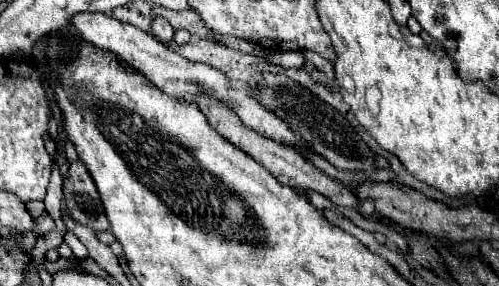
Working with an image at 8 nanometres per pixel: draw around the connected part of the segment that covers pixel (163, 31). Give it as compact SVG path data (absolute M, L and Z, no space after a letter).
M155 17L153 19L153 35L159 41L171 41L173 39L173 29L171 25L165 21L165 17Z

